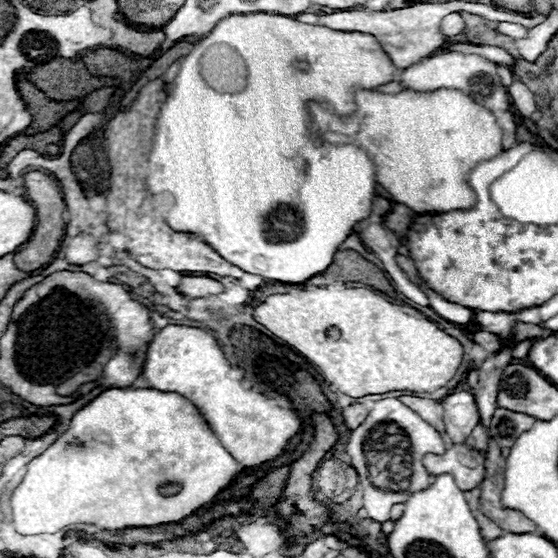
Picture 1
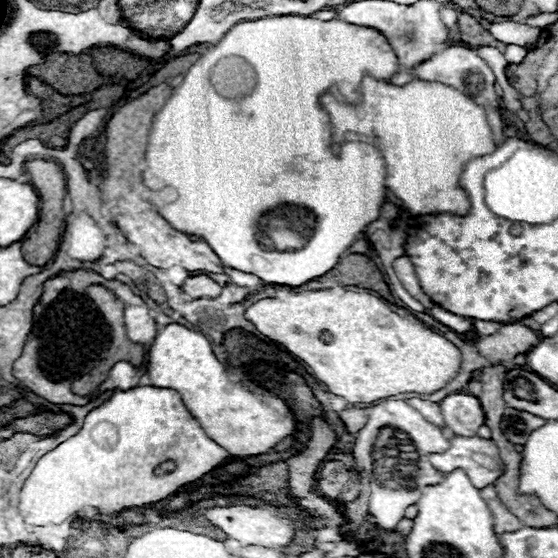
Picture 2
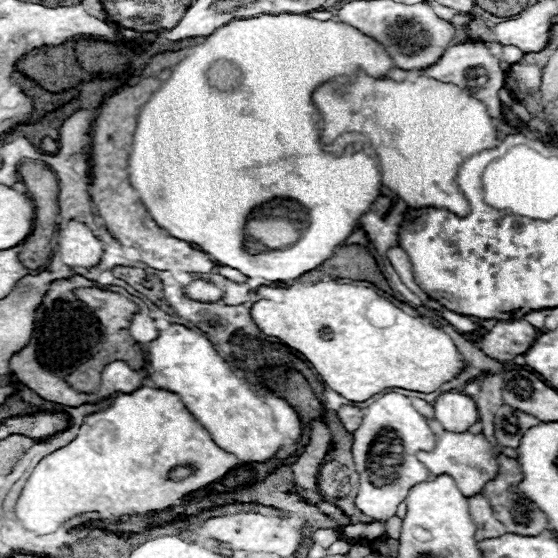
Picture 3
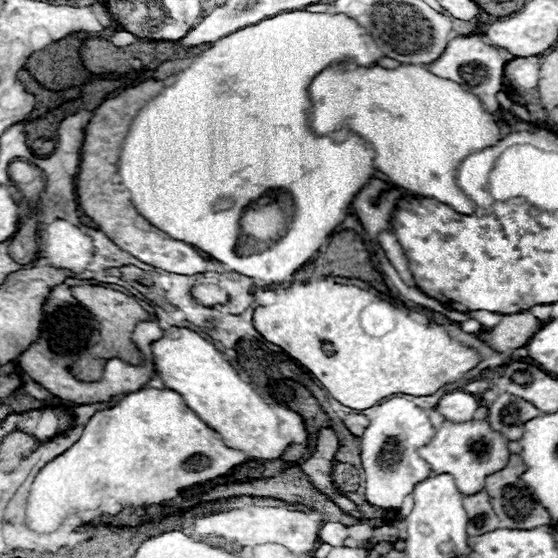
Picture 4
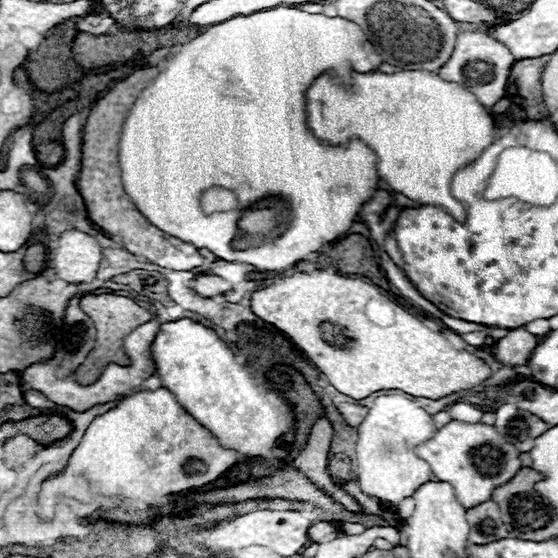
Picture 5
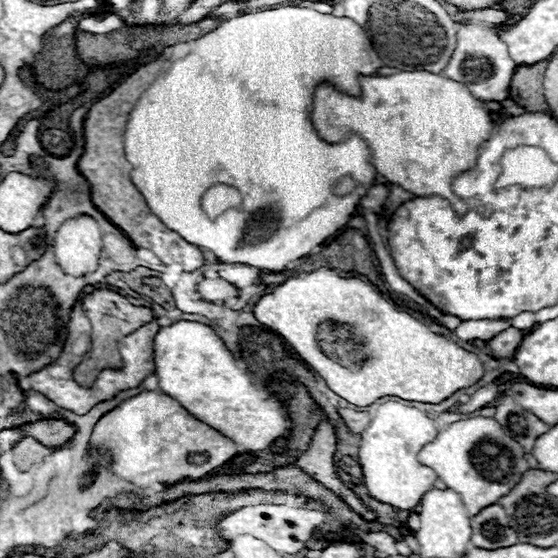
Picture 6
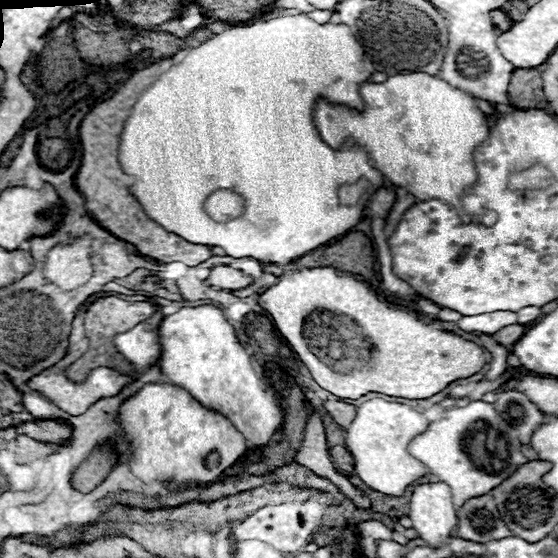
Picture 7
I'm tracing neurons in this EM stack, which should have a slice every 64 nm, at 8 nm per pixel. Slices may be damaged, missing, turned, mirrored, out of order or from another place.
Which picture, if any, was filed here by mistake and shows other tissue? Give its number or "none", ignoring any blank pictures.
none

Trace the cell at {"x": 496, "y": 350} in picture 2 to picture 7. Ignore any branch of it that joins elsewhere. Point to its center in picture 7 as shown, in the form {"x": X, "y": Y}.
{"x": 509, "y": 336}

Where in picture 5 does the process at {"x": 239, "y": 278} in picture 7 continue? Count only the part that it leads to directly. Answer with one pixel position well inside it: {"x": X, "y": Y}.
{"x": 207, "y": 286}

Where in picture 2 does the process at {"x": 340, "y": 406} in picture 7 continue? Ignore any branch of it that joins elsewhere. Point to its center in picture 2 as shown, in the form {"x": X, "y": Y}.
{"x": 354, "y": 419}

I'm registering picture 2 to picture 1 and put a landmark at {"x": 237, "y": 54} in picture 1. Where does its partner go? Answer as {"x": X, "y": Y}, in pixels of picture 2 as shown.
{"x": 249, "y": 64}

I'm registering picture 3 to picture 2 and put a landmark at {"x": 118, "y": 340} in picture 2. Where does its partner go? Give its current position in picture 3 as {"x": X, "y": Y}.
{"x": 115, "y": 337}

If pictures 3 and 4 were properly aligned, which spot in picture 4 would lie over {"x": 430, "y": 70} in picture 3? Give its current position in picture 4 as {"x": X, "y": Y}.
{"x": 426, "y": 65}

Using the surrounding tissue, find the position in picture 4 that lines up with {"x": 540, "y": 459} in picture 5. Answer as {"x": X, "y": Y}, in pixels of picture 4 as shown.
{"x": 533, "y": 446}

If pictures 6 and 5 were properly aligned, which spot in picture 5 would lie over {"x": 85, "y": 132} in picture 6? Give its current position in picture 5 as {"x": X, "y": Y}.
{"x": 80, "y": 141}

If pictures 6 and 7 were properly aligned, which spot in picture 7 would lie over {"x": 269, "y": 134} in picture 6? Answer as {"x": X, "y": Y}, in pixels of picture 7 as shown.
{"x": 270, "y": 142}

